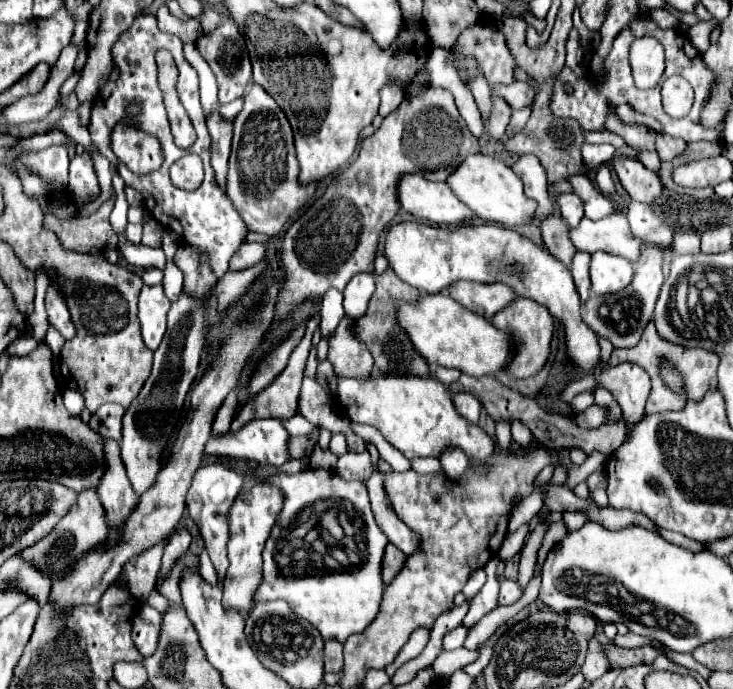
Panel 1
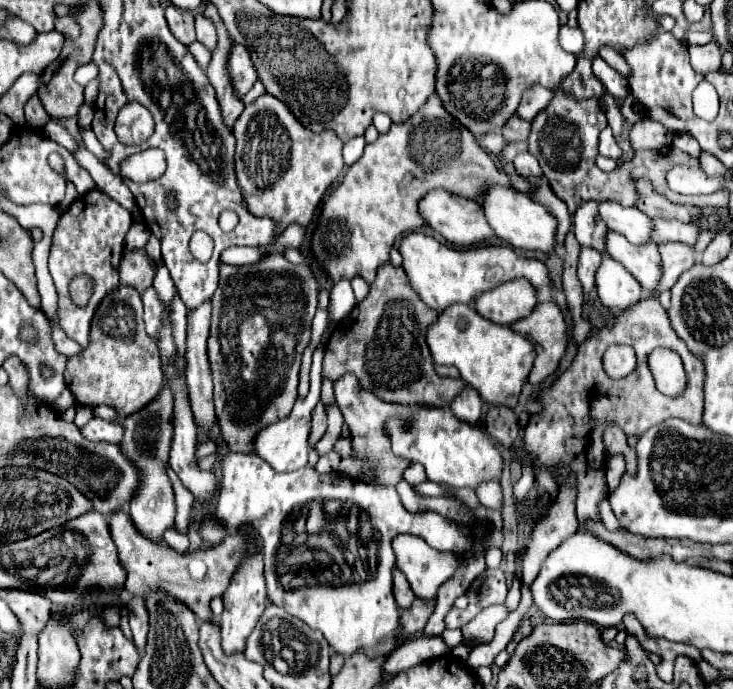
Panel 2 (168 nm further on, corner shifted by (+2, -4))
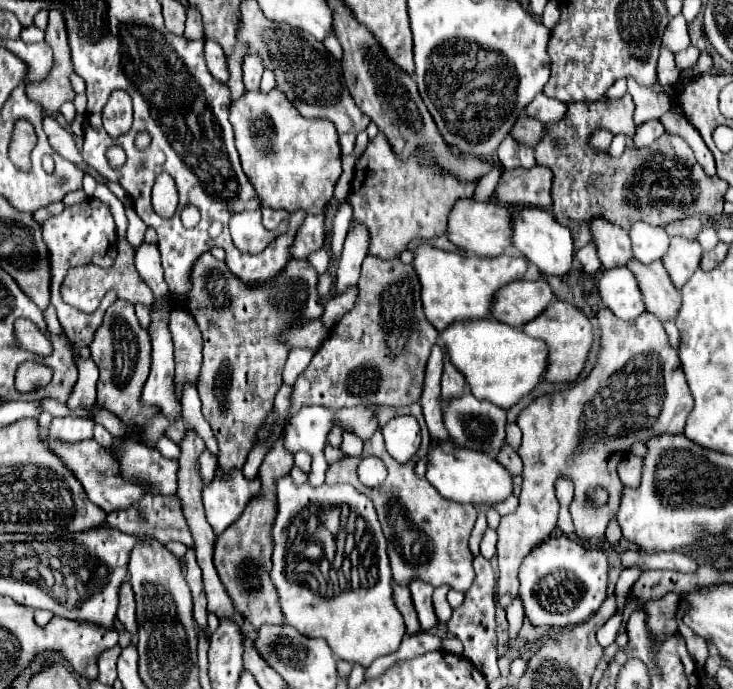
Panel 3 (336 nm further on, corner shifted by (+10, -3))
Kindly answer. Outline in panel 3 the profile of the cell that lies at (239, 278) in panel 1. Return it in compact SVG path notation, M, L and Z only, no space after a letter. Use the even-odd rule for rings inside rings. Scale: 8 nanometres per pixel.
M207 251L193 267L193 289L181 305L195 317L203 333L203 365L197 377L197 389L203 403L203 415L219 441L219 463L225 471L229 467L243 467L249 451L257 443L257 431L265 425L267 415L273 411L273 397L283 385L281 371L289 355L289 347L281 335L289 327L309 323L323 315L317 295L317 271L305 259L289 259L287 265L269 281L245 283L229 271L225 261L215 259Z

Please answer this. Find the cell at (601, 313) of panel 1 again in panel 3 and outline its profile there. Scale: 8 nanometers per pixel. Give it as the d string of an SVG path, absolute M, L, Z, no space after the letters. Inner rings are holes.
M673 237L669 251L663 255L663 265L671 277L671 283L681 289L685 281L693 275L701 261L701 245L685 237Z

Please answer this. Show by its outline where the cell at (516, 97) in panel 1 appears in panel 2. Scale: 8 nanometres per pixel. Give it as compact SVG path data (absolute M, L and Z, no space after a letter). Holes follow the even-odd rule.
M537 84L537 86L529 88L529 90L523 94L521 104L519 104L519 108L517 108L517 114L519 114L523 120L529 120L529 122L531 122L539 112L543 112L543 110L549 106L551 98L553 98L553 92Z

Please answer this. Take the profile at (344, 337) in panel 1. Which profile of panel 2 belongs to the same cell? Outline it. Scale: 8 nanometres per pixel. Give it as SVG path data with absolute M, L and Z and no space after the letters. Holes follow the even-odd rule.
M349 374L335 382L335 398L337 398L337 406L351 430L351 448L353 448L353 456L341 460L339 472L347 478L357 480L365 468L371 468L375 472L373 484L399 484L403 480L403 470L409 468L411 464L409 464L409 460L401 460L401 456L393 454L391 444L389 444L389 434L385 432L385 424L391 418L401 418L407 424L409 418L413 416L415 408L403 406L403 404L401 406L391 404L391 402L377 398L373 392L363 390L361 384L355 380L355 376L349 376Z

